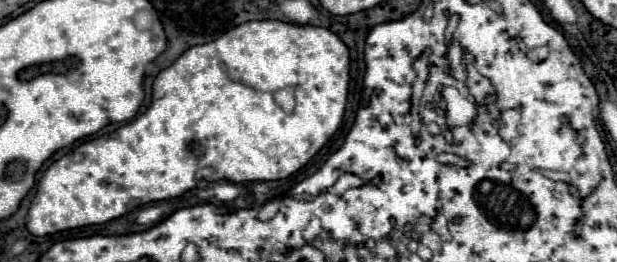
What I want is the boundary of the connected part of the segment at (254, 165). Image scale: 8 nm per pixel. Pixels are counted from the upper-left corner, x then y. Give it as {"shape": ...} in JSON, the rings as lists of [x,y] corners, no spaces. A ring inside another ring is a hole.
{"shape":[[[247,21],[247,23],[239,25],[239,27],[233,27],[231,31],[223,33],[221,37],[217,37],[211,43],[195,45],[195,47],[187,49],[171,67],[163,69],[157,75],[155,83],[153,83],[153,101],[151,101],[151,107],[143,115],[139,115],[133,121],[121,125],[109,137],[97,137],[97,139],[91,139],[91,141],[85,141],[85,143],[77,145],[71,153],[67,153],[59,161],[55,161],[45,171],[45,175],[39,181],[37,195],[31,201],[29,215],[27,215],[27,229],[33,235],[39,235],[41,237],[41,235],[59,233],[59,231],[65,231],[65,229],[107,223],[107,221],[117,219],[117,217],[121,217],[125,213],[131,213],[133,209],[137,209],[141,205],[179,197],[185,191],[193,189],[198,179],[205,179],[207,181],[227,179],[227,181],[233,181],[233,183],[245,183],[245,181],[279,181],[279,179],[285,179],[291,173],[299,171],[333,137],[333,133],[337,131],[337,127],[339,127],[339,123],[343,119],[343,113],[345,113],[347,93],[349,93],[349,49],[347,49],[347,45],[335,33],[331,33],[329,29],[323,29],[323,27],[293,25],[293,23],[283,23],[283,21]],[[285,87],[291,87],[291,92],[277,92],[279,89],[285,89]]]}

